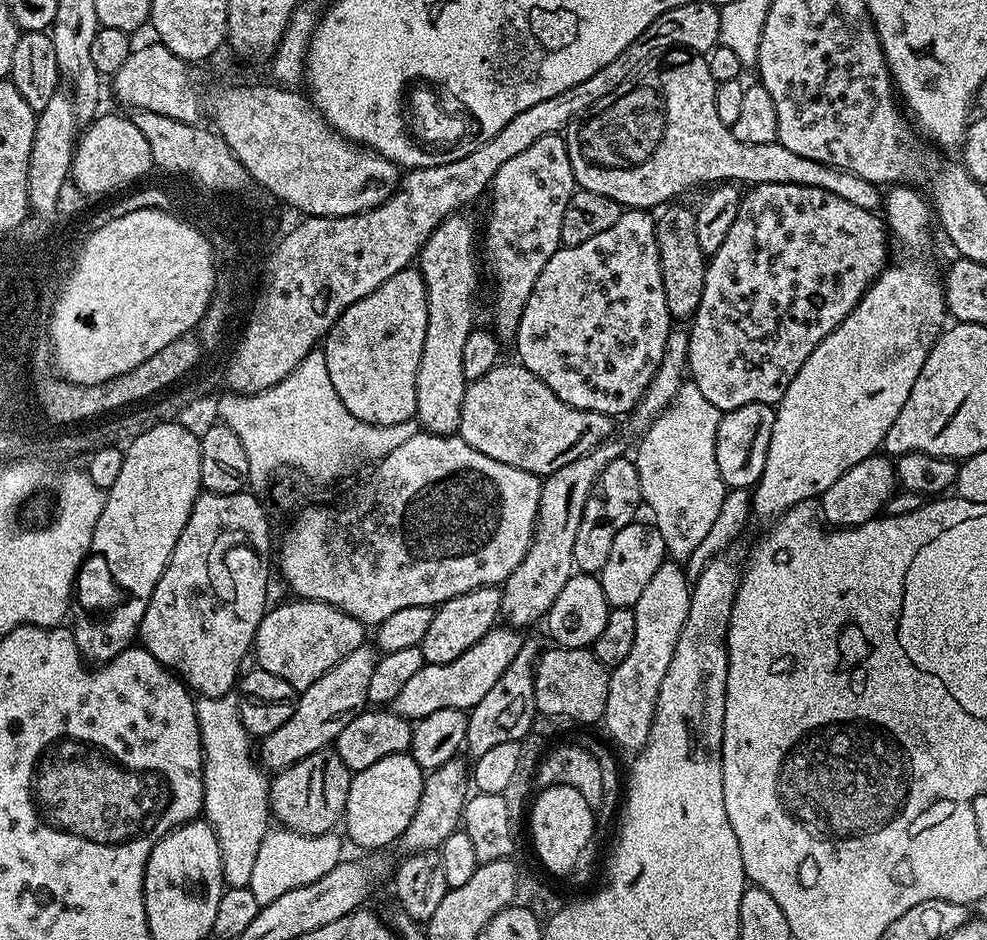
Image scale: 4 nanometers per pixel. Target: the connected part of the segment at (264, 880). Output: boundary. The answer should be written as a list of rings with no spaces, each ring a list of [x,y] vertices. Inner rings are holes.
[[[283,826],[269,827],[262,838],[247,886],[254,898],[258,898],[263,906],[274,902],[274,898],[282,898],[282,894],[287,894],[290,890],[298,890],[298,886],[318,882],[320,878],[330,874],[330,870],[334,870],[334,866],[338,866],[342,859],[340,840],[336,835],[335,831],[331,831],[321,836],[303,836]]]

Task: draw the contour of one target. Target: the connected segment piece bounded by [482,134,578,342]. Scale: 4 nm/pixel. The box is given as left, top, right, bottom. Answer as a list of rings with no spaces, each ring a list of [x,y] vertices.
[[[560,134],[538,138],[538,142],[510,158],[494,174],[490,185],[492,209],[488,212],[484,236],[482,232],[482,260],[488,263],[496,287],[490,327],[497,341],[515,341],[530,290],[534,290],[534,282],[538,282],[538,274],[542,274],[546,262],[562,246],[562,214],[576,191],[578,185],[570,166],[570,154]]]

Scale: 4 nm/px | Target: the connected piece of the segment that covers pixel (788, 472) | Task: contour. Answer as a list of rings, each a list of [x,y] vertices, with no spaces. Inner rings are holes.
[[[908,256],[901,264],[894,264],[885,267],[880,277],[866,290],[866,294],[860,299],[858,306],[854,306],[852,313],[831,334],[822,338],[822,342],[818,342],[814,354],[810,354],[810,358],[806,358],[806,362],[802,362],[802,370],[798,370],[798,374],[794,374],[794,382],[790,382],[790,386],[786,386],[786,394],[782,394],[780,403],[775,405],[776,417],[774,418],[774,430],[770,434],[770,450],[766,450],[766,466],[762,470],[759,482],[750,492],[752,495],[750,508],[755,515],[757,512],[760,516],[778,518],[796,504],[815,501],[826,490],[830,490],[830,486],[834,486],[834,482],[838,482],[838,478],[842,478],[842,474],[846,474],[846,470],[850,470],[850,466],[858,466],[858,462],[877,455],[881,451],[886,438],[886,430],[890,430],[890,426],[894,426],[894,418],[898,418],[902,406],[906,406],[906,398],[910,398],[910,389],[914,387],[914,378],[918,378],[934,342],[946,327],[948,303],[944,300],[944,285],[941,277],[938,272],[936,276],[936,268],[930,261],[923,260],[920,256]]]

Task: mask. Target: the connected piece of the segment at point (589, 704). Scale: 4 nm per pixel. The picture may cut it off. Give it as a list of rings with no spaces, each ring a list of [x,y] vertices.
[[[545,647],[536,662],[534,698],[536,711],[542,716],[565,716],[577,725],[603,721],[606,710],[609,669],[592,652],[591,647]]]

